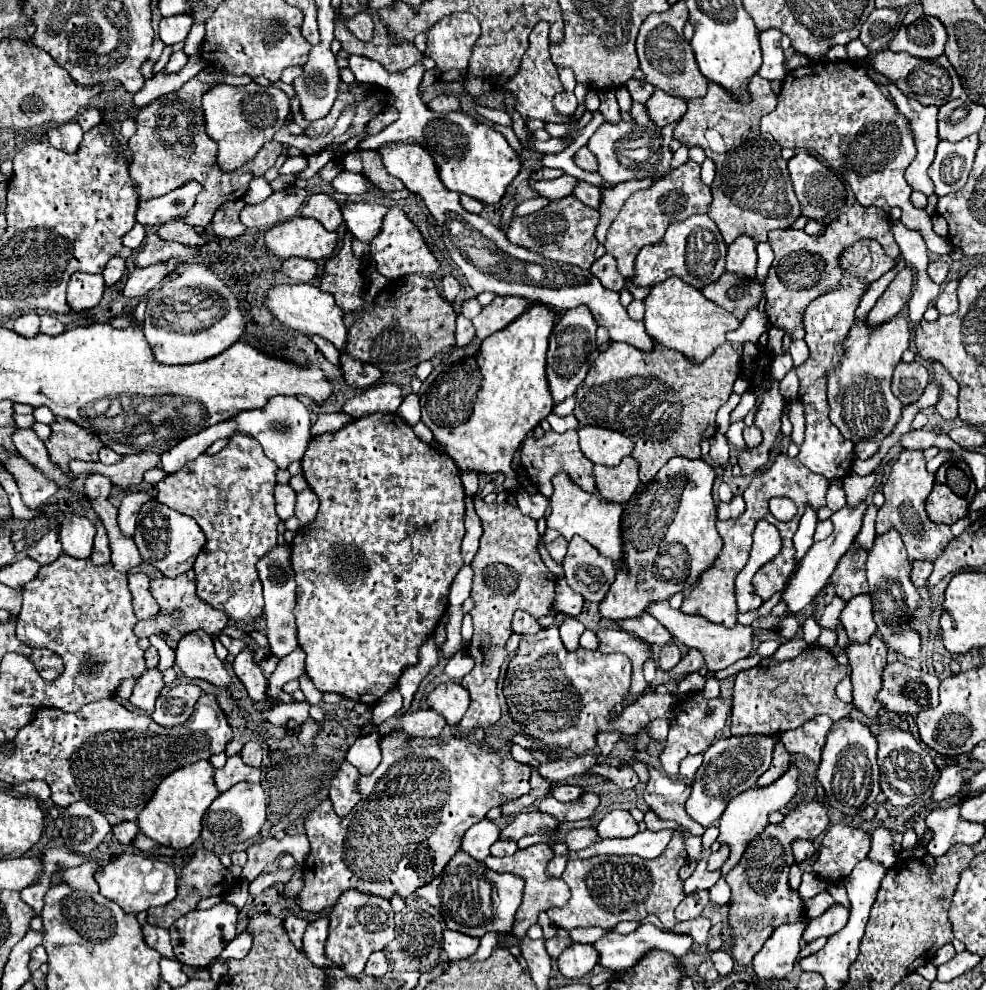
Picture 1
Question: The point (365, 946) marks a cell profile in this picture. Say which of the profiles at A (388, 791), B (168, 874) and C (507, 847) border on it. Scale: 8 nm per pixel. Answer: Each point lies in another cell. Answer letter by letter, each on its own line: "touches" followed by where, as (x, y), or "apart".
A: touches (361, 891)
B: apart
C: apart

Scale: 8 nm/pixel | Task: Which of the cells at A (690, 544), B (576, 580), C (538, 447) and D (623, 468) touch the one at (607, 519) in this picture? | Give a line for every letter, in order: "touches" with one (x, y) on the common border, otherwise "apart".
A: touches (622, 539)
B: touches (595, 549)
C: touches (571, 481)
D: touches (607, 500)

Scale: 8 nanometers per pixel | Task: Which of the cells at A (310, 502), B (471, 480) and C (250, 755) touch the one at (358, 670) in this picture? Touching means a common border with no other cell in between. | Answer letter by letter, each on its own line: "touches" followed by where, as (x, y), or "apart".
A: touches (318, 507)
B: touches (461, 484)
C: apart

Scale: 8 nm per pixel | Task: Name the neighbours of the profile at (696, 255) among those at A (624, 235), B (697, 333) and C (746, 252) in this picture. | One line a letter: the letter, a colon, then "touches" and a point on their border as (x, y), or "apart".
A: touches (661, 239)
B: touches (679, 279)
C: touches (725, 258)

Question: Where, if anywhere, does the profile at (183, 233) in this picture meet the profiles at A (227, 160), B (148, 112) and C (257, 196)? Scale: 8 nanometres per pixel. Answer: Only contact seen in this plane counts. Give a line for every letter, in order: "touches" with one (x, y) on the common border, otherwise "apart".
A: apart
B: touches (187, 223)
C: apart

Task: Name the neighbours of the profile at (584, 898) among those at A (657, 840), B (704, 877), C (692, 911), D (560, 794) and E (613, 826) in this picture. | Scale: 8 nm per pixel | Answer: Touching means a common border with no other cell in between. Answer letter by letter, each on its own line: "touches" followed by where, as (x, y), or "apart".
A: touches (625, 854)
B: touches (683, 888)
C: touches (676, 907)
D: apart
E: apart

